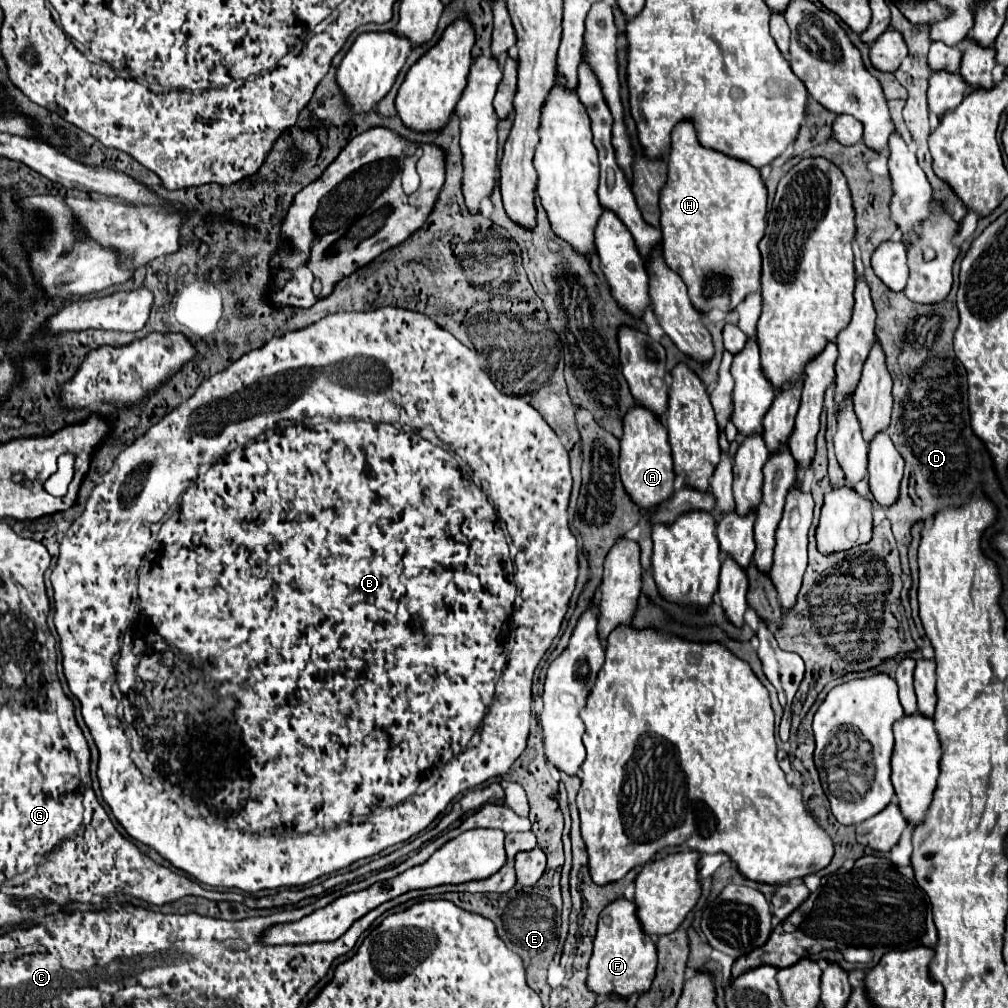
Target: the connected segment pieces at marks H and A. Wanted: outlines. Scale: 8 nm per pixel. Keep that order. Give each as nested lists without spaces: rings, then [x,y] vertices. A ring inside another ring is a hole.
[[[679,122],[673,130],[673,136],[671,136],[671,152],[669,152],[669,178],[667,178],[667,184],[665,188],[661,190],[661,232],[663,232],[663,242],[661,242],[661,248],[663,248],[663,260],[665,264],[677,272],[683,282],[687,284],[689,288],[689,298],[693,302],[693,306],[697,308],[697,312],[709,312],[711,308],[719,308],[723,312],[731,312],[735,310],[735,306],[739,302],[745,300],[745,296],[757,292],[761,287],[761,252],[759,250],[759,240],[763,238],[765,234],[765,214],[767,214],[767,190],[763,186],[763,180],[759,176],[759,170],[755,170],[753,166],[749,166],[747,162],[741,162],[741,160],[735,160],[735,158],[729,158],[717,150],[709,150],[709,148],[703,148],[699,146],[697,142],[697,134],[695,134],[695,128],[691,122]]]
[[[635,406],[623,422],[623,438],[621,438],[621,456],[619,456],[619,472],[627,494],[639,508],[655,508],[661,502],[669,500],[675,494],[673,480],[673,458],[667,440],[665,426],[655,418],[653,412]]]

